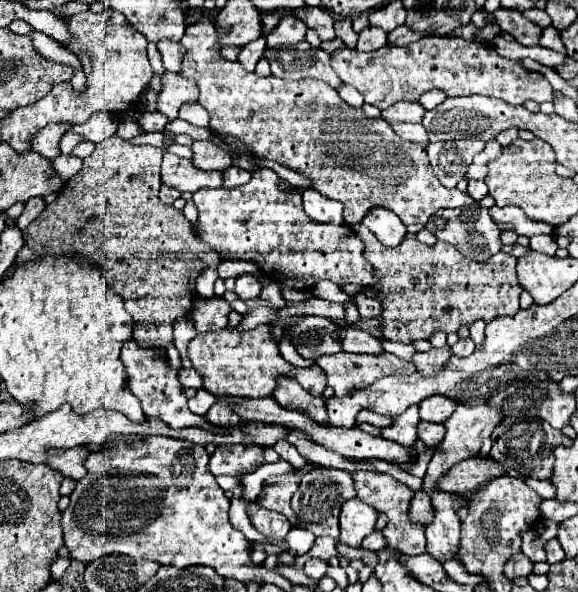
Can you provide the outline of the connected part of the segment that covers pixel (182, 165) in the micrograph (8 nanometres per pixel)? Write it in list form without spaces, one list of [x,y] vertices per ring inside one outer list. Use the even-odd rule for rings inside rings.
[[[164,153],[160,179],[164,185],[178,191],[198,191],[204,187],[222,187],[222,171],[202,171],[192,165],[190,159],[182,159],[172,153]]]

